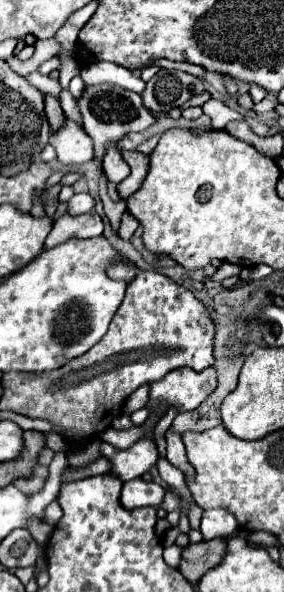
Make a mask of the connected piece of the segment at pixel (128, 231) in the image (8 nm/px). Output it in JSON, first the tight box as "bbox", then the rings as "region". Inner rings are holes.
{"bbox":[118,213,140,240],"region":[[[124,213],[121,219],[118,235],[124,239],[129,240],[134,234],[140,223],[130,213]]]}

